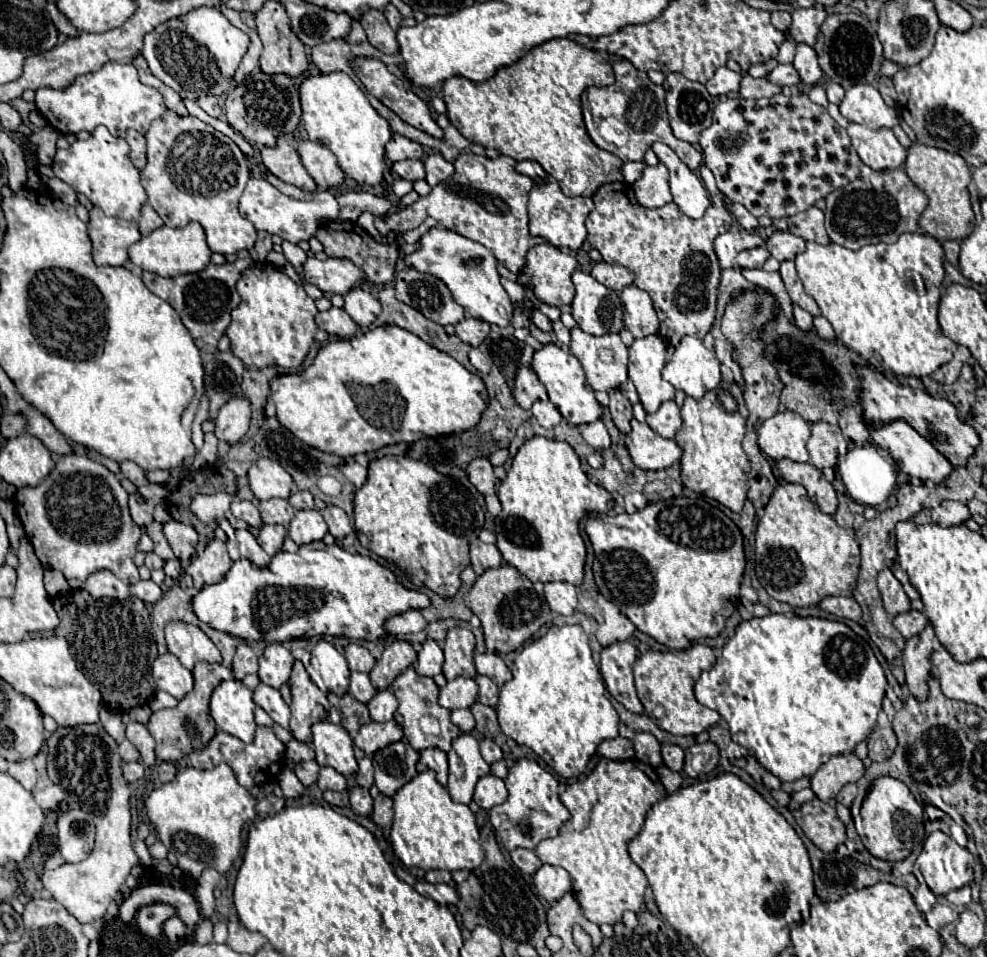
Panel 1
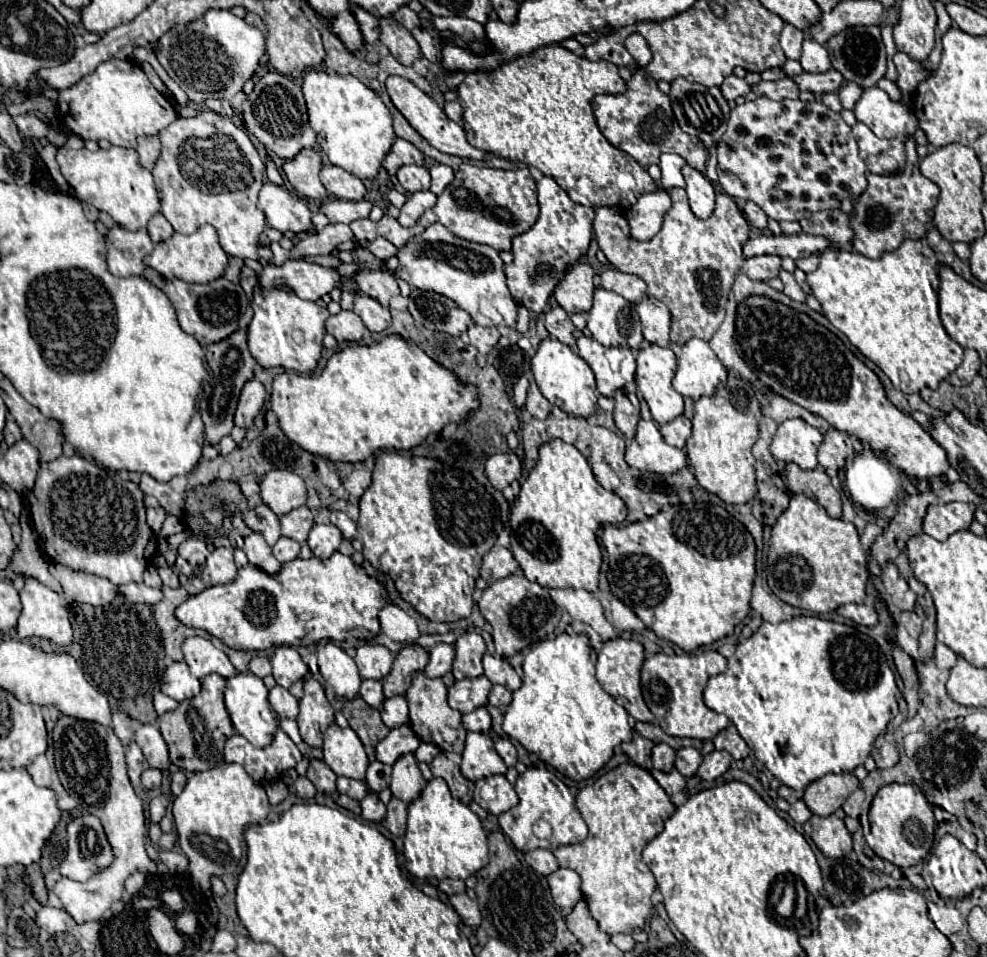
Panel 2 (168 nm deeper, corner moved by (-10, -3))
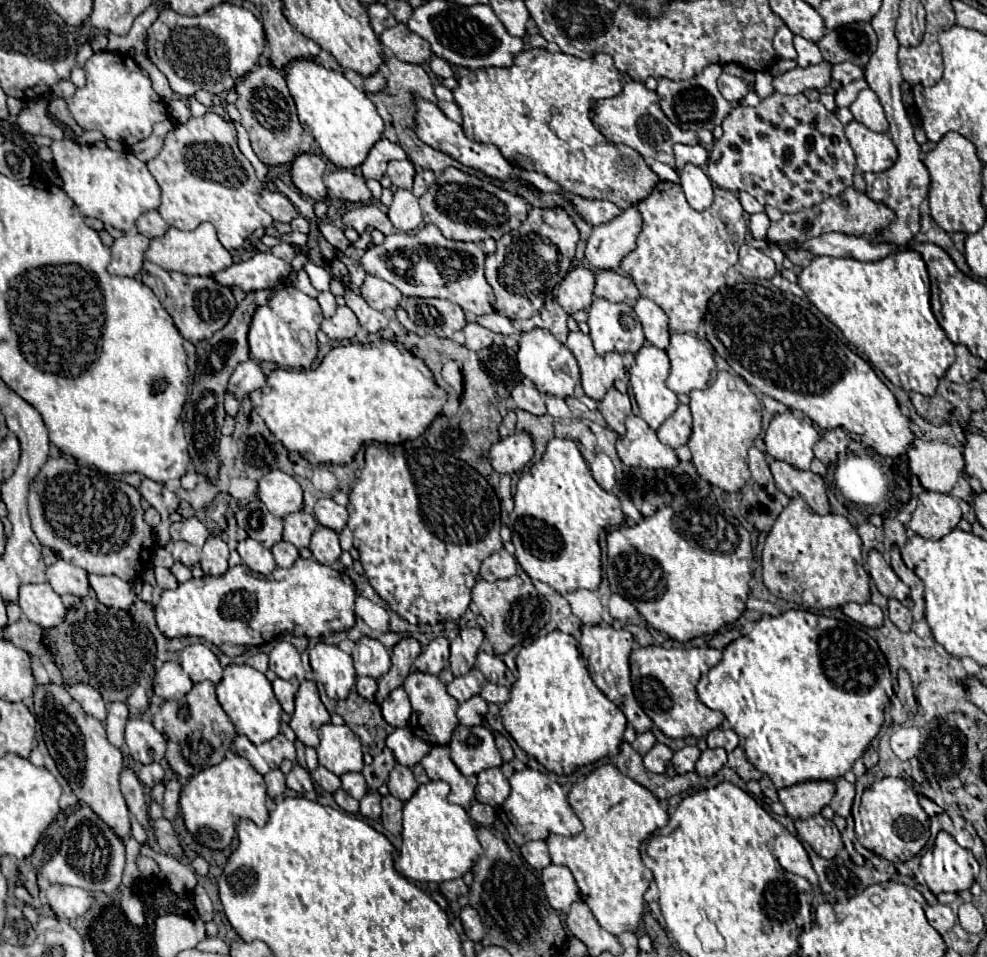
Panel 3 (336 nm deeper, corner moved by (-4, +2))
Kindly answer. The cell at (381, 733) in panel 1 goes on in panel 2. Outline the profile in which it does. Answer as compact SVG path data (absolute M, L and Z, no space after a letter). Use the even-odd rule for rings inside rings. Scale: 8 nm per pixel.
M401 725L389 731L389 735L375 747L377 759L385 765L393 765L401 755L415 753L419 747L419 737L413 733L409 725Z

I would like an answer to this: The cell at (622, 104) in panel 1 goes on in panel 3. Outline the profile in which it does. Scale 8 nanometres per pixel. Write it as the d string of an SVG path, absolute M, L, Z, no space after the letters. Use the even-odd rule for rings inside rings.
M627 82L623 86L623 92L613 96L613 98L605 98L599 100L595 104L593 110L593 124L595 128L611 142L615 144L627 144L633 150L637 150L645 160L655 158L659 162L665 162L669 166L675 166L675 158L673 158L673 144L681 142L681 144L697 144L699 138L695 132L691 130L681 130L679 126L675 126L661 110L659 106L659 96L657 92L651 92L645 88L643 82Z

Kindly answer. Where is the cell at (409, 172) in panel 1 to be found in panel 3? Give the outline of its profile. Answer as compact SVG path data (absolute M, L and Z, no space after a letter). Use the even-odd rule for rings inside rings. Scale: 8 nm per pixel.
M393 160L387 166L387 176L391 178L393 186L411 190L413 188L413 178L415 178L415 168L411 160Z

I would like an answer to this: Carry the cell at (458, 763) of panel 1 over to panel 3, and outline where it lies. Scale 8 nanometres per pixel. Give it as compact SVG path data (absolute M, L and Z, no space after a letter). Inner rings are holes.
M457 726L449 742L451 760L465 776L479 774L487 768L497 768L503 764L501 754L495 746L493 734L485 726Z

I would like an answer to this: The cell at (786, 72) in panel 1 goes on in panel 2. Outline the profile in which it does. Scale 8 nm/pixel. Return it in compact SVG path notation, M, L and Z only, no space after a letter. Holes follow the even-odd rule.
M829 69L825 73L801 73L797 77L793 77L793 81L799 85L801 91L813 91L813 93L833 93L839 91L839 87L843 85L843 77L841 73L837 73L837 69Z

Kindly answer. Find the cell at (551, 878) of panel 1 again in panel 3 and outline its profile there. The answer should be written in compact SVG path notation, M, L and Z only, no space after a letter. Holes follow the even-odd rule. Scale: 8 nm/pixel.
M549 864L541 872L541 882L543 882L545 894L547 894L547 902L555 910L567 910L581 896L579 888L575 884L575 878L571 876L571 872L565 866Z

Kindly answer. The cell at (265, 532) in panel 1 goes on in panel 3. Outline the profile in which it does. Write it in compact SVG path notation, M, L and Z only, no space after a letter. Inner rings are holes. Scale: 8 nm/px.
M277 542L273 548L271 548L271 552L273 552L273 556L275 556L275 562L277 562L277 566L283 566L283 568L289 568L297 558L299 558L299 552L297 552L297 548L293 546L293 544L289 544L289 542Z

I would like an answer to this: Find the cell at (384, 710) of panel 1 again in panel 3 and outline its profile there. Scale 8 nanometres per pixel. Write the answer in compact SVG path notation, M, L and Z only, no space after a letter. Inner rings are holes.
M395 688L395 692L391 692L387 700L383 700L381 714L385 722L389 722L393 728L407 726L407 720L411 716L411 704L403 688Z

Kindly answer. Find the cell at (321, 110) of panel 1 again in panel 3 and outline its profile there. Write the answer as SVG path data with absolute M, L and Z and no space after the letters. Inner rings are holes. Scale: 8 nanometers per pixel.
M295 60L289 66L287 86L295 100L299 122L311 130L321 152L337 168L355 170L361 166L383 134L383 120L367 94L355 88L341 72L327 70L313 60Z

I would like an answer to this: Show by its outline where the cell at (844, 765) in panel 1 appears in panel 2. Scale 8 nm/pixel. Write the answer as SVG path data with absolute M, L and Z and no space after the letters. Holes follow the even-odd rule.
M853 773L825 775L825 777L813 781L805 789L801 799L805 801L807 809L813 815L827 817L827 815L835 813L857 787L859 787L859 781L855 779Z

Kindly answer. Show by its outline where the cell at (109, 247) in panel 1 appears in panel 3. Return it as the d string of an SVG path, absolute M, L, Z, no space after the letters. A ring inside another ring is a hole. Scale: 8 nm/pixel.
M123 234L111 244L109 274L115 276L137 276L143 266L143 254L149 246L149 238L143 234Z

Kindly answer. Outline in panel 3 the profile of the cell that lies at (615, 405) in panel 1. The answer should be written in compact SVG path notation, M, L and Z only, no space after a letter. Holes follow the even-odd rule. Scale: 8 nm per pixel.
M609 388L605 398L599 402L599 412L603 414L607 426L619 436L625 432L625 418L631 414L631 402L627 394L621 394L617 388Z

